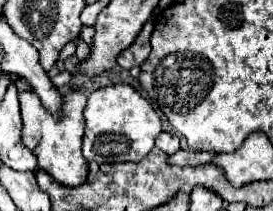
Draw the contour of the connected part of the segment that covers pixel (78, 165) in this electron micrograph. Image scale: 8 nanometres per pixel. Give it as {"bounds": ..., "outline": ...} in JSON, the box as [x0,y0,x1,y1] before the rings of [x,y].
{"bounds":[19,91,87,187],"outline":[[[25,91],[19,95],[21,117],[23,117],[23,143],[37,155],[39,169],[47,171],[55,181],[67,187],[83,185],[87,179],[87,161],[81,153],[81,137],[83,137],[83,107],[87,95],[79,91],[71,91],[63,95],[63,105],[59,113],[49,113],[39,95],[35,91]]]}

